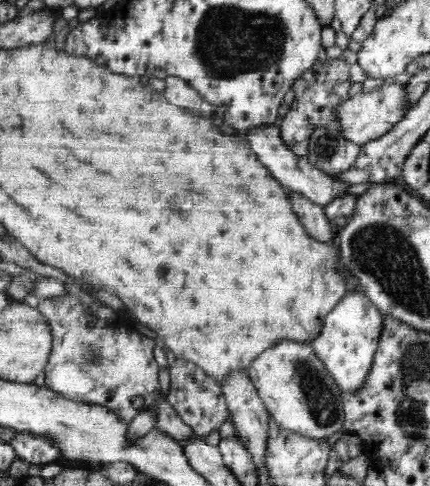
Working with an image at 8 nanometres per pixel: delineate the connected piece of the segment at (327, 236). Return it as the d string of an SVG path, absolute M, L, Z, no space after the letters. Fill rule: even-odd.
M289 192L287 196L290 198L292 206L294 206L294 212L302 220L302 224L308 228L310 236L320 241L335 239L335 233L330 225L330 220L325 214L324 207L311 202L308 198L296 192Z

